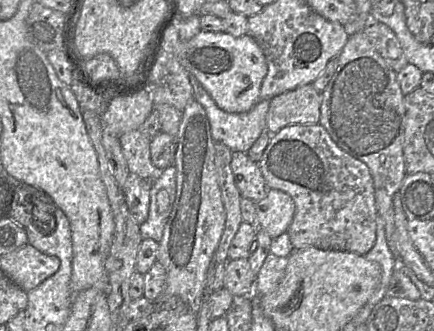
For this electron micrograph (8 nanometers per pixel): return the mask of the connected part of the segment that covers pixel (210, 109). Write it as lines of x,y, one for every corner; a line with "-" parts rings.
189,73
189,79
194,100
204,108
215,142
226,145
232,152
247,153
262,132
267,131
266,116
271,100
260,100
245,113
230,113
217,106
195,76

